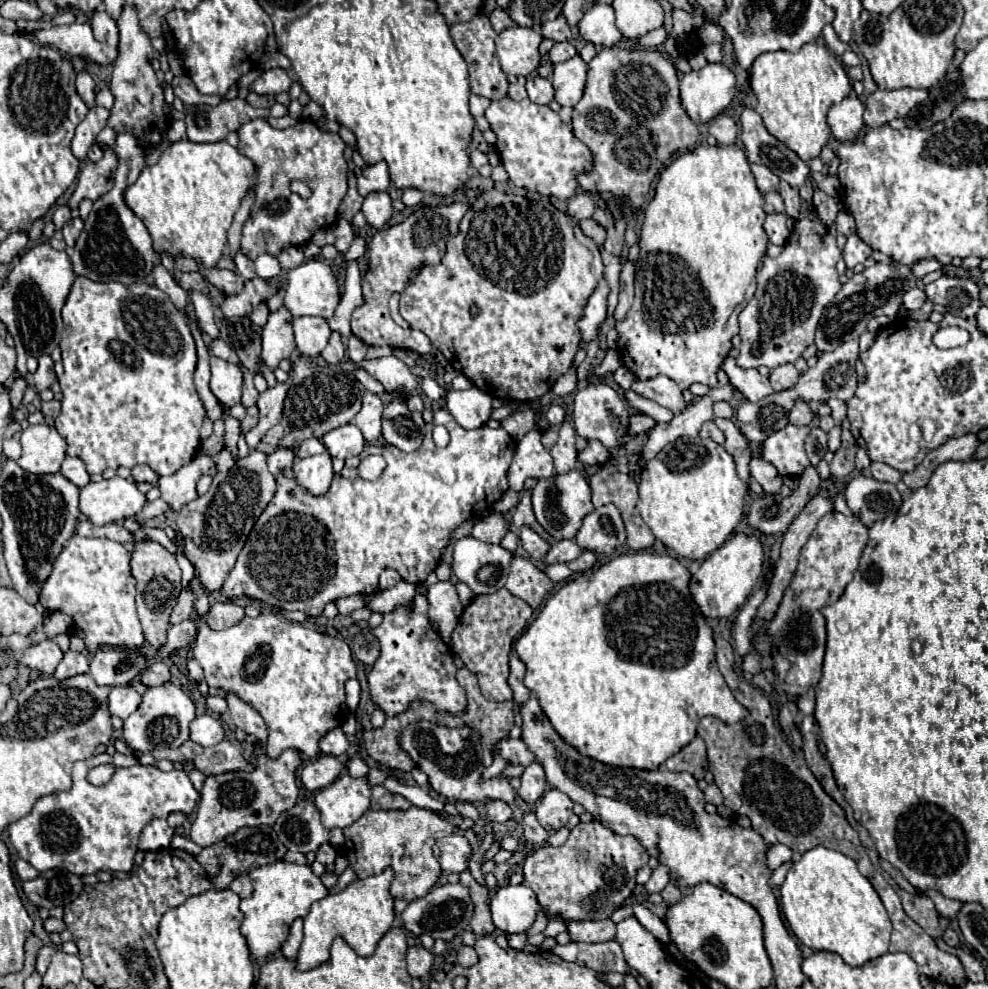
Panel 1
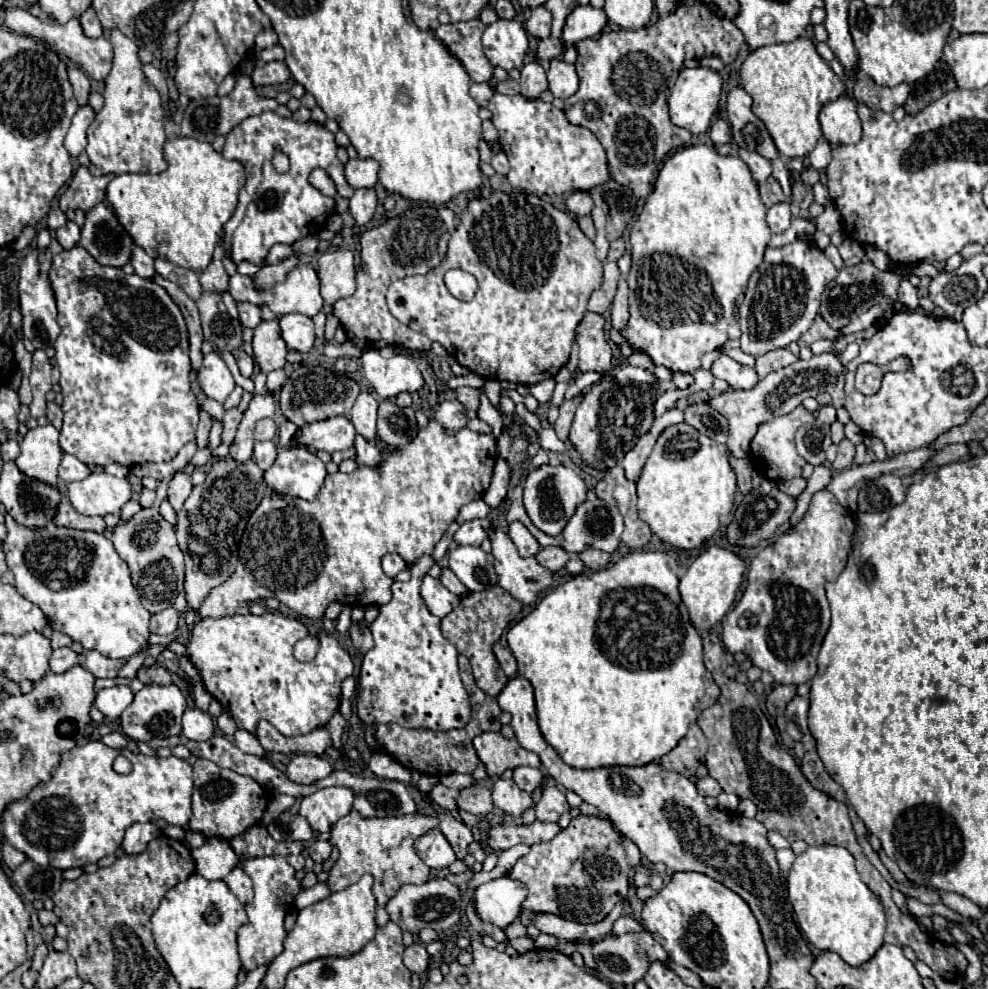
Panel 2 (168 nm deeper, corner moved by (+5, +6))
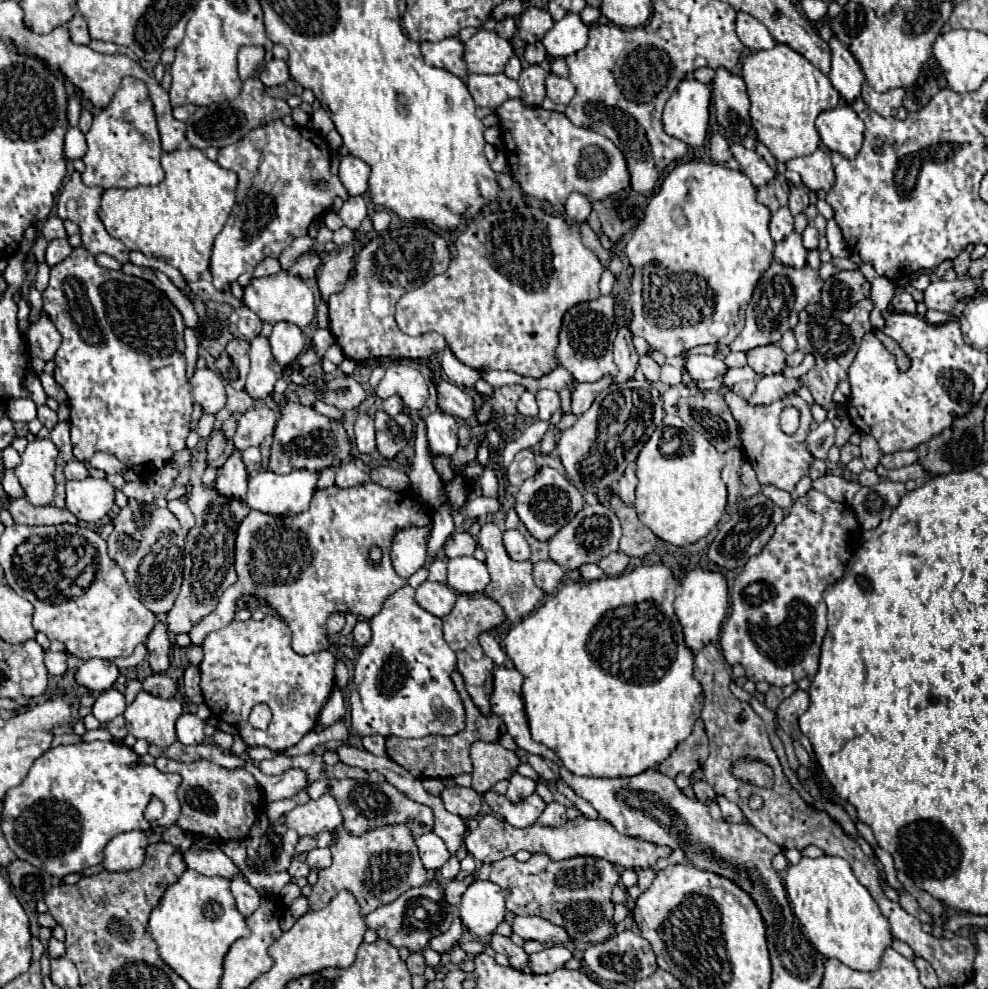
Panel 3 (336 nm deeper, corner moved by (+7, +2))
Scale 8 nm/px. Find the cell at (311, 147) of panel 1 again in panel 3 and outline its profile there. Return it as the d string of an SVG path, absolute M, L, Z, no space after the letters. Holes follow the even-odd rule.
M270 121L252 129L236 143L222 147L216 163L224 169L232 169L238 175L238 203L212 247L210 271L214 277L212 283L218 291L226 291L242 273L252 273L264 257L280 257L284 247L288 247L296 237L308 233L308 227L332 207L336 197L350 197L342 181L330 173L330 149L326 139L306 127L286 127L282 121ZM316 179L322 179L324 185L316 185Z

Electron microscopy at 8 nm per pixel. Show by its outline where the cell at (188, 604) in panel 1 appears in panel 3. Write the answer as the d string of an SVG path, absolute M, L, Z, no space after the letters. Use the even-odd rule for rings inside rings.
M158 621L148 635L146 641L148 647L148 657L150 657L150 667L154 673L162 673L168 669L168 651L170 651L170 633L166 623Z

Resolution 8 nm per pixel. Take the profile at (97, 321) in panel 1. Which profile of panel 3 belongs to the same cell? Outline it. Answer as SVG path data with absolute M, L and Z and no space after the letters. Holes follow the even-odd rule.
M84 247L74 249L50 269L50 283L42 299L44 311L62 335L62 345L54 357L54 379L68 395L74 457L90 461L98 451L112 453L138 475L150 475L170 463L172 455L186 447L194 405L192 387L186 381L182 337L186 327L178 309L152 283L100 267Z

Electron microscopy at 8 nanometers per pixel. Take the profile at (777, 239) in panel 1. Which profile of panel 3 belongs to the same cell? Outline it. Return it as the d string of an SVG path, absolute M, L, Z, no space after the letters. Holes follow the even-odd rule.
M780 207L776 213L772 213L770 219L770 235L772 239L778 243L782 241L786 235L790 235L794 231L794 219L788 207Z

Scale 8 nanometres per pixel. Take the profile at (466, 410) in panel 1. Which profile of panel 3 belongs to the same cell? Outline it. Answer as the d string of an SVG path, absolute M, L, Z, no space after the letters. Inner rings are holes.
M434 411L428 417L424 417L424 423L428 427L428 449L430 453L436 451L436 455L450 455L458 447L458 423L450 413Z

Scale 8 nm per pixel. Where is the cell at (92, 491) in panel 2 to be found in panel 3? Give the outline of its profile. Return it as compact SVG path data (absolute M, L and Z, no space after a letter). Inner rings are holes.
M86 477L66 483L66 509L84 523L98 523L114 507L116 489L108 479Z

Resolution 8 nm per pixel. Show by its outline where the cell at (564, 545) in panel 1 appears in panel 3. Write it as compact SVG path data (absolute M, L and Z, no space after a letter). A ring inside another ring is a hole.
M548 559L548 561L534 563L534 581L546 593L552 593L562 577L564 577L564 567L558 565L556 561Z

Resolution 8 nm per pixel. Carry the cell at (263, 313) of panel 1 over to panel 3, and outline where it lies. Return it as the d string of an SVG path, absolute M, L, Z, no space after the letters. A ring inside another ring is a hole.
M242 305L240 309L236 309L230 315L229 329L234 337L252 341L256 335L260 335L262 321L254 311L250 311L248 307Z

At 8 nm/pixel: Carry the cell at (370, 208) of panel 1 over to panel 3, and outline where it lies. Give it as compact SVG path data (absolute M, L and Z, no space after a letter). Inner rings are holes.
M348 197L348 199L344 201L344 205L342 205L342 209L340 209L338 215L342 217L342 221L344 221L344 225L346 225L348 229L356 231L356 229L360 229L364 217L368 215L366 201L364 201L362 197Z

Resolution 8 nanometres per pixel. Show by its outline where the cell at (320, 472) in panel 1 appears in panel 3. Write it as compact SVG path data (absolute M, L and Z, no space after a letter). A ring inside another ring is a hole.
M270 469L260 471L254 477L250 477L246 503L248 503L250 509L264 511L264 513L270 513L270 515L296 515L296 513L308 509L310 499L316 491L318 479L320 479L320 473L318 471L308 471L308 469L294 469L286 475L274 473Z

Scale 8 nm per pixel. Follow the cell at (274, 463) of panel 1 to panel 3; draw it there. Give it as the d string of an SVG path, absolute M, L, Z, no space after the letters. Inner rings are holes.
M250 447L250 449L242 451L242 459L244 459L244 463L246 463L248 473L256 473L256 471L260 471L260 467L262 467L262 457L260 457L258 447Z

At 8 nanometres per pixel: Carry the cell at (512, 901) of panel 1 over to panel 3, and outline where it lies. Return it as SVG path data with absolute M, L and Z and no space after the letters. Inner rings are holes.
M474 881L462 895L462 923L478 937L492 935L506 917L508 895L508 889L502 889L492 881Z

